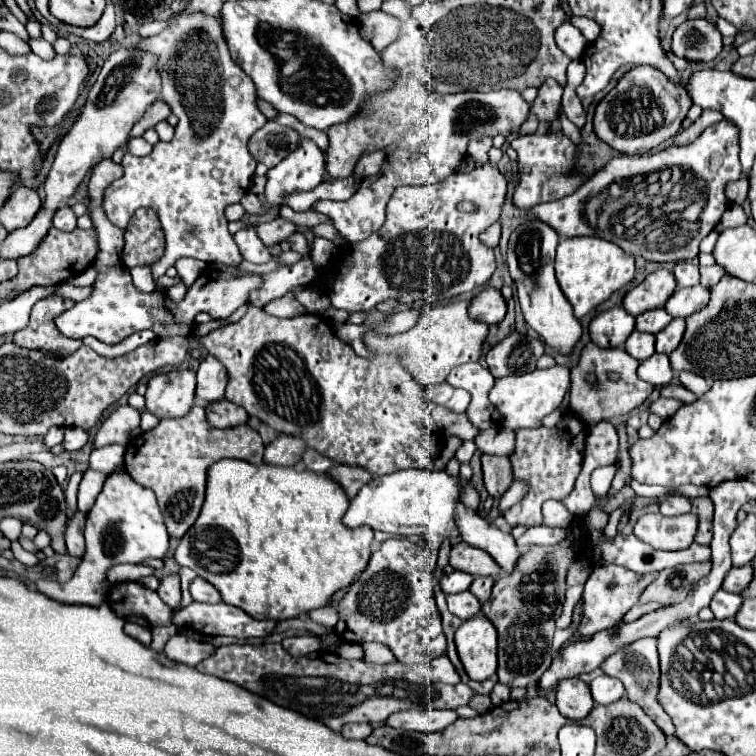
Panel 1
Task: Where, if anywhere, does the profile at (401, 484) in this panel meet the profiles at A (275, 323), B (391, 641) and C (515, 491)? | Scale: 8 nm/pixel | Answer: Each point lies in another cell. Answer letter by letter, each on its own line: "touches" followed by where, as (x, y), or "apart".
A: touches (404, 469)
B: touches (396, 537)
C: apart

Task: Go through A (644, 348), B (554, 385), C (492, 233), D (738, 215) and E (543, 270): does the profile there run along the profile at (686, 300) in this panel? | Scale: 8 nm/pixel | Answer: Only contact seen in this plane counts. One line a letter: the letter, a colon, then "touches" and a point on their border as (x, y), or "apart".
A: apart
B: apart
C: apart
D: apart
E: apart

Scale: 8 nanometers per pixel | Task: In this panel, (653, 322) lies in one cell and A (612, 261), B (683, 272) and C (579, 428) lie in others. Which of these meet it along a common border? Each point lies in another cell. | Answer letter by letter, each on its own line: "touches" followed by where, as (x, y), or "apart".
A: apart
B: apart
C: apart

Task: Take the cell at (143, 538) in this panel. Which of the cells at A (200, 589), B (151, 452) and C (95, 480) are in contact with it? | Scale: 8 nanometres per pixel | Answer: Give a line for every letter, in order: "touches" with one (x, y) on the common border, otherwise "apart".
A: apart
B: touches (155, 497)
C: touches (98, 493)

